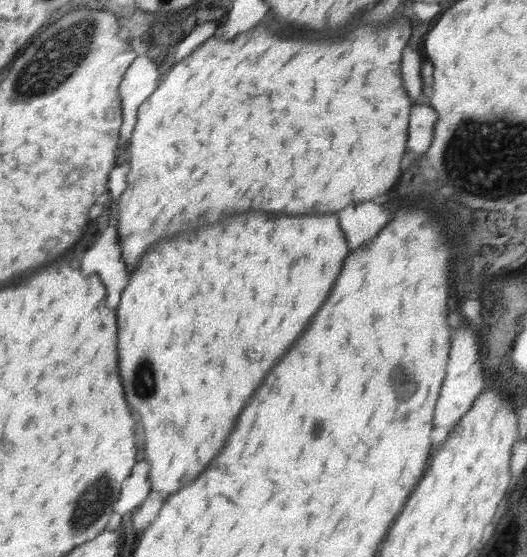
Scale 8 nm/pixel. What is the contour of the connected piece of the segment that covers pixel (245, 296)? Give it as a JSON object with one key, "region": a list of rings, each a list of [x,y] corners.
{"region":[[[243,212],[231,218],[221,218],[217,224],[209,224],[199,228],[199,232],[181,232],[171,236],[161,243],[149,247],[149,251],[141,255],[137,267],[128,273],[129,280],[121,293],[117,310],[117,342],[119,342],[119,370],[125,386],[127,404],[133,406],[145,428],[145,454],[139,459],[149,461],[151,492],[161,492],[162,496],[173,495],[179,488],[187,486],[191,480],[196,480],[220,454],[229,432],[245,408],[249,396],[259,388],[265,374],[271,366],[289,350],[291,342],[305,330],[311,316],[319,310],[323,300],[329,296],[329,290],[339,276],[339,270],[345,262],[349,247],[339,224],[337,214],[321,214],[321,216],[281,216],[281,214],[261,214],[261,212]]]}

